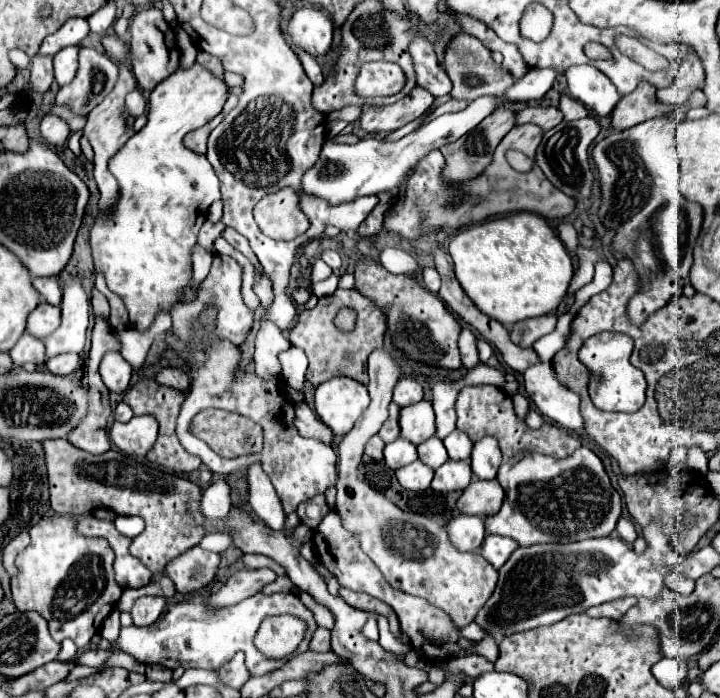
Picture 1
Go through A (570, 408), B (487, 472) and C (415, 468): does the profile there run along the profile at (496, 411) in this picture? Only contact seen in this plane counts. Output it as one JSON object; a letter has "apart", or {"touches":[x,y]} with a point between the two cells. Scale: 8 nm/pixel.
{"A":{"touches":[561,427]},"B":{"touches":[497,443]},"C":"apart"}

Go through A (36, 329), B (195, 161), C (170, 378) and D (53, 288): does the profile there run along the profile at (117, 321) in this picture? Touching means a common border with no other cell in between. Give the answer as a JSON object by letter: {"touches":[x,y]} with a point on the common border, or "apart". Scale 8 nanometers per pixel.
{"A":"apart","B":{"touches":[117,295]},"C":"apart","D":"apart"}

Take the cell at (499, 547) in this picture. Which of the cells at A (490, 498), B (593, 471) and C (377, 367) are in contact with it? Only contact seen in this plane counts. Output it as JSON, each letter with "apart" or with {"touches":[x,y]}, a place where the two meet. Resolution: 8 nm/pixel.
{"A":"apart","B":{"touches":[505,536]},"C":{"touches":[487,560]}}

